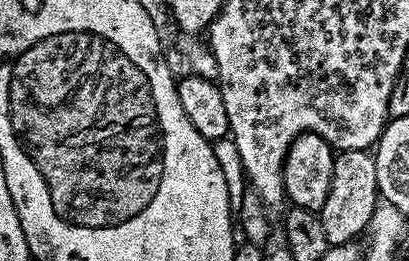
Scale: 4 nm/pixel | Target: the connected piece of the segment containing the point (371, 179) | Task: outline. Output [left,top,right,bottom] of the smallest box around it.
[318,150,380,245]

